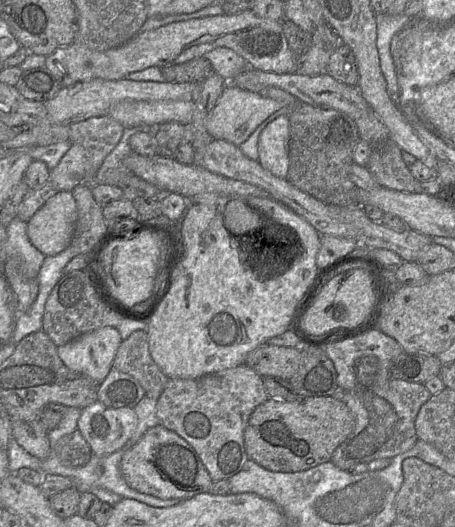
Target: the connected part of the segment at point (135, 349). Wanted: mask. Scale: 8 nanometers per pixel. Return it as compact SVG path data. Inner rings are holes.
M136 330L122 340L113 360L113 368L134 377L145 391L145 396L158 399L169 378L160 370L150 355L146 330Z

